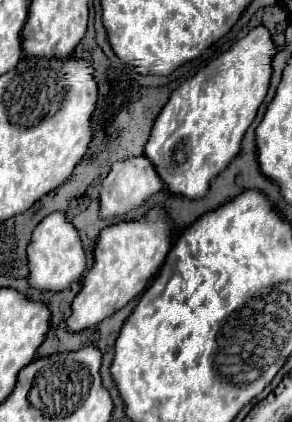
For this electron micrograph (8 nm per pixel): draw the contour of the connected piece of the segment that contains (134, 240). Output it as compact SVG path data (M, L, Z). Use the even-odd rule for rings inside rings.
M160 209L148 211L142 219L120 221L104 227L94 247L94 265L84 273L82 289L72 301L72 313L66 319L68 331L92 327L140 295L162 267L170 251L170 231L172 225Z

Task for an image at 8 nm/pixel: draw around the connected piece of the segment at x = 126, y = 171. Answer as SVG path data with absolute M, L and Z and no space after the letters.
M142 155L142 157L130 157L124 161L118 161L110 167L110 173L102 181L100 187L100 217L118 217L126 215L132 209L140 207L146 199L156 195L162 189L162 181L154 169L154 165Z

